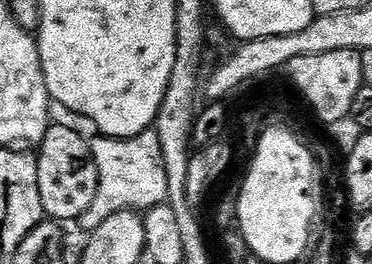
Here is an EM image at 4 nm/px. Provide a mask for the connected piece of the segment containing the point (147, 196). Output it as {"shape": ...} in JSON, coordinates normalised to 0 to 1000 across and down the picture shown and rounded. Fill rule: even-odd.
{"shape":[[[395,492],[355,527],[301,527],[258,515],[239,534],[250,610],[258,614],[263,705],[247,780],[210,830],[231,879],[245,879],[290,822],[328,799],[427,784],[452,758],[446,659],[433,621],[427,515]]]}

